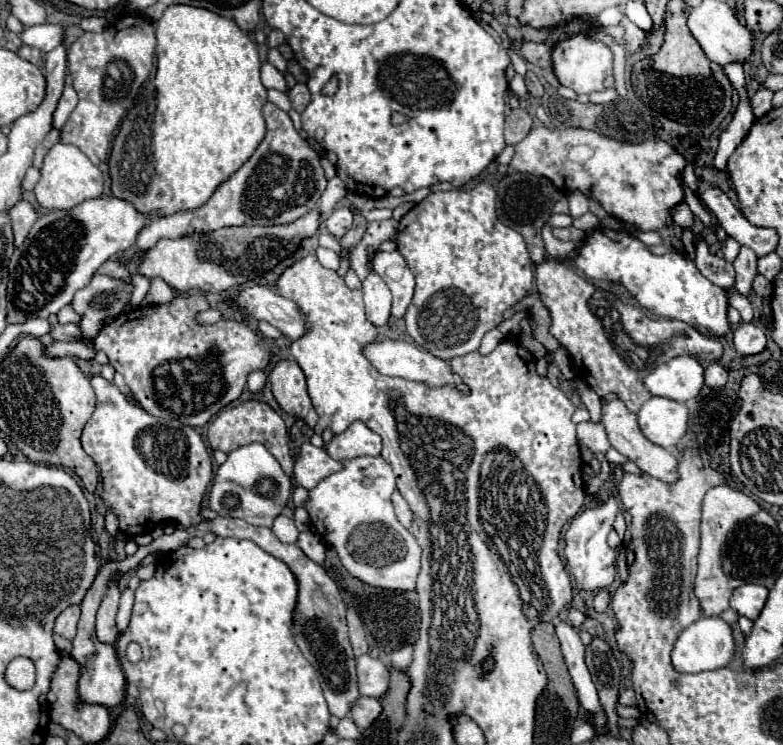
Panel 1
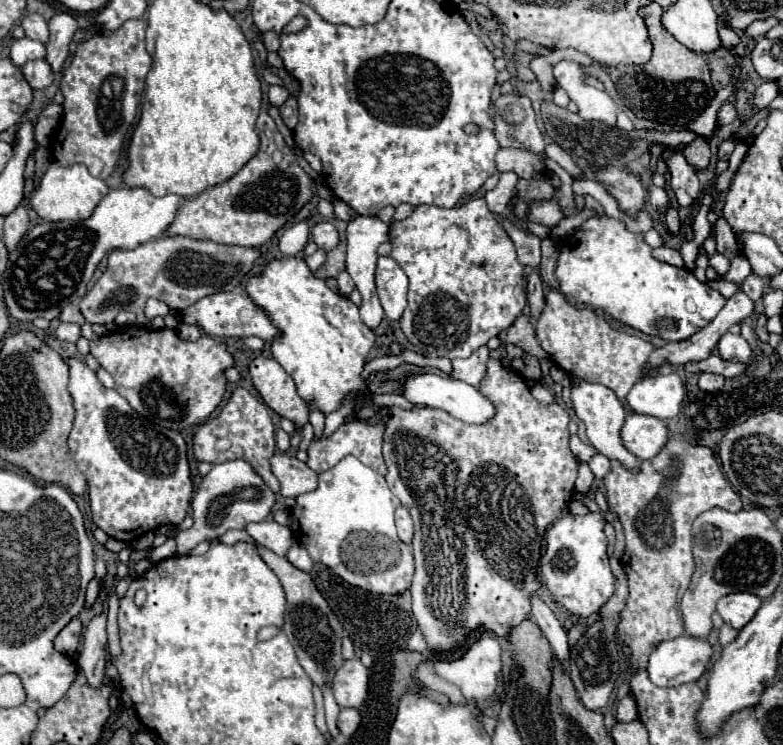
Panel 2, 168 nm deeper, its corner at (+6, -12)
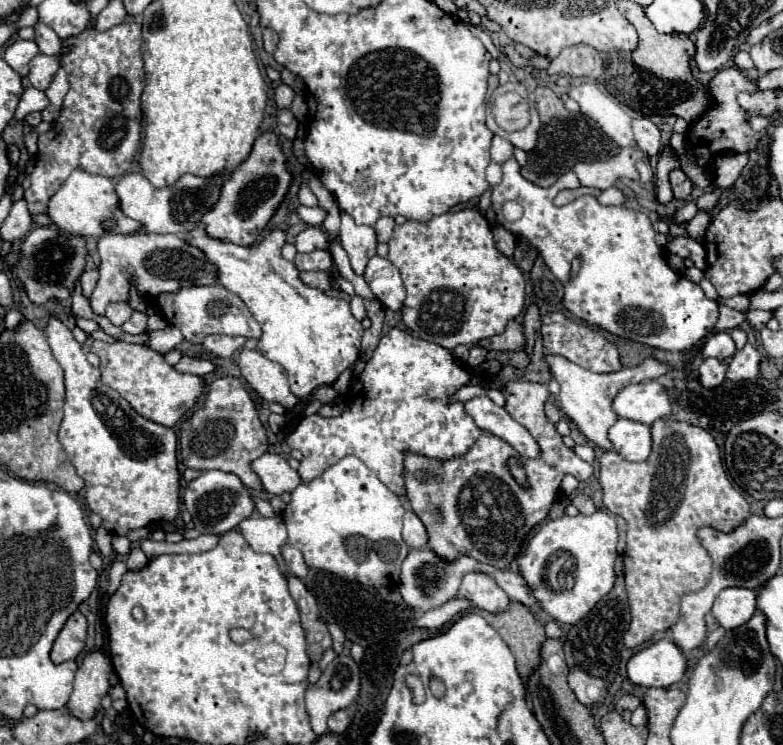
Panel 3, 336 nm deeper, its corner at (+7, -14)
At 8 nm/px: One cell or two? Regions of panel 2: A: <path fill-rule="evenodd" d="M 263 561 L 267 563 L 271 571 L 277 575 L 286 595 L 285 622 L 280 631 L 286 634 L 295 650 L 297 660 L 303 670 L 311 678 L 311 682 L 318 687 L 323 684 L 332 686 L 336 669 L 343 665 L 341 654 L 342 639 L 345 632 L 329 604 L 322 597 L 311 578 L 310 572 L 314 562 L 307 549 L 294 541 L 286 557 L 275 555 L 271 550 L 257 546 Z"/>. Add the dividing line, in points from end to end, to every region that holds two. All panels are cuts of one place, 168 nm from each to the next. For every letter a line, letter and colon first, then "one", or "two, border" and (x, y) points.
A: two, border (286, 557), (298, 568), (309, 572)

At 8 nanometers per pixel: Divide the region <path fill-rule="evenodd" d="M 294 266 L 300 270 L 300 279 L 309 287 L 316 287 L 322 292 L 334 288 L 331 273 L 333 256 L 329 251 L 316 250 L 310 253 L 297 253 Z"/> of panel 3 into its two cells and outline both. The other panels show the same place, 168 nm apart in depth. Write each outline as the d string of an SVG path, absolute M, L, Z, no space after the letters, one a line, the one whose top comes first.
M316 250L310 253L297 253L293 259L294 266L303 271L328 271L331 272L333 256L329 251Z
M303 271L300 273L300 279L309 287L316 287L322 292L334 288L334 277L328 271Z

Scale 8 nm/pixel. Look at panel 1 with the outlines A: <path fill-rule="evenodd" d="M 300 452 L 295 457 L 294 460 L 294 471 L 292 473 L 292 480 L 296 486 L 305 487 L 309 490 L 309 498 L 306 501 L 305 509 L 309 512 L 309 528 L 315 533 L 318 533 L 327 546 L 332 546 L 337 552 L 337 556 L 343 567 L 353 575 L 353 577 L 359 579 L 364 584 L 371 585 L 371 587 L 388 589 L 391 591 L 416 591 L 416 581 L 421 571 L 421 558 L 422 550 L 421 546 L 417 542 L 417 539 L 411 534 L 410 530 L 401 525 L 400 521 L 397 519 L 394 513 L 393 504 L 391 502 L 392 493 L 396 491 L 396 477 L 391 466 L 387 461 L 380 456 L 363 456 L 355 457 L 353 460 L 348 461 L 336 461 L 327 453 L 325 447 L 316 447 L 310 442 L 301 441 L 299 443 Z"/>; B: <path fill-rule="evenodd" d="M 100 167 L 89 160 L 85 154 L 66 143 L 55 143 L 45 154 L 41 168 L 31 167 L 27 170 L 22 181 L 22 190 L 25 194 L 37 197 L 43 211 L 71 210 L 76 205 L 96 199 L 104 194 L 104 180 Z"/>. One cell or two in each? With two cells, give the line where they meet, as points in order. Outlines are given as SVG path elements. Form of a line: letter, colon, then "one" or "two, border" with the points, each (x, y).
A: two, border (343, 462), (339, 470), (325, 476), (309, 490)
B: two, border (40, 168), (39, 177), (33, 185), (31, 193)

